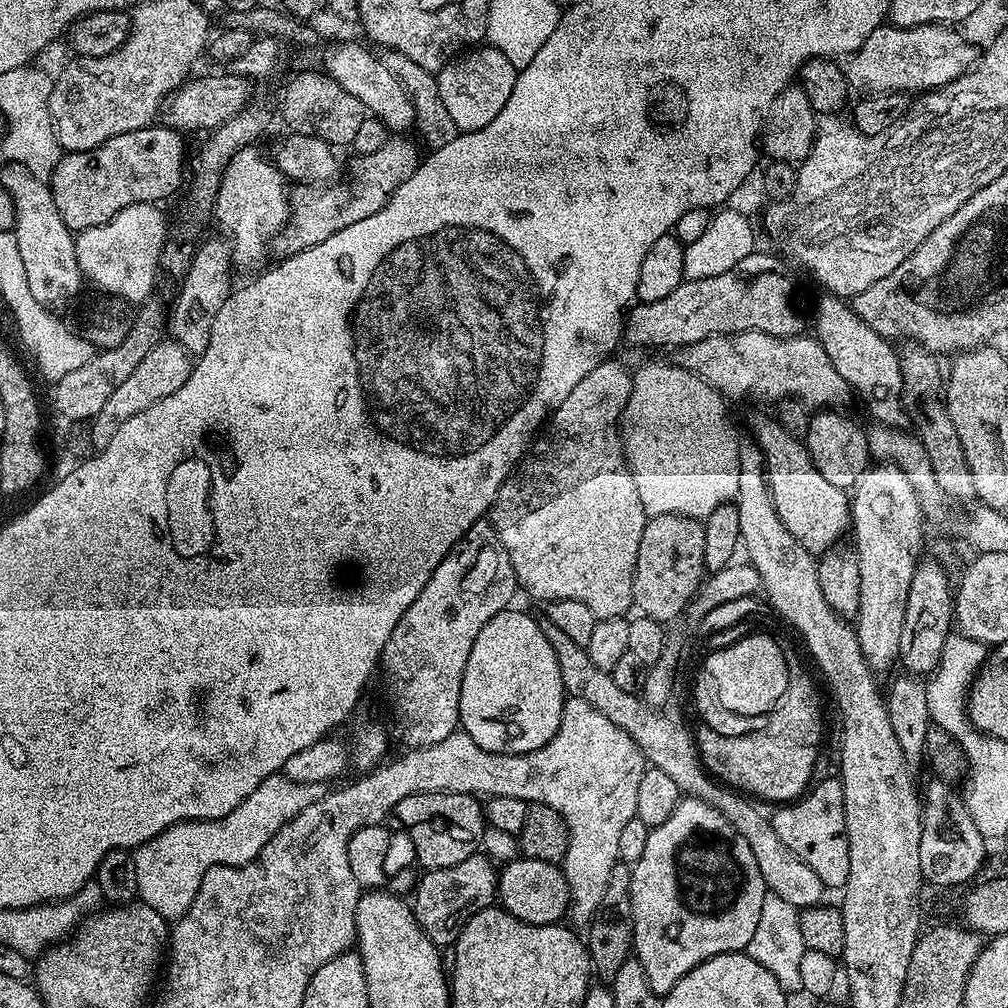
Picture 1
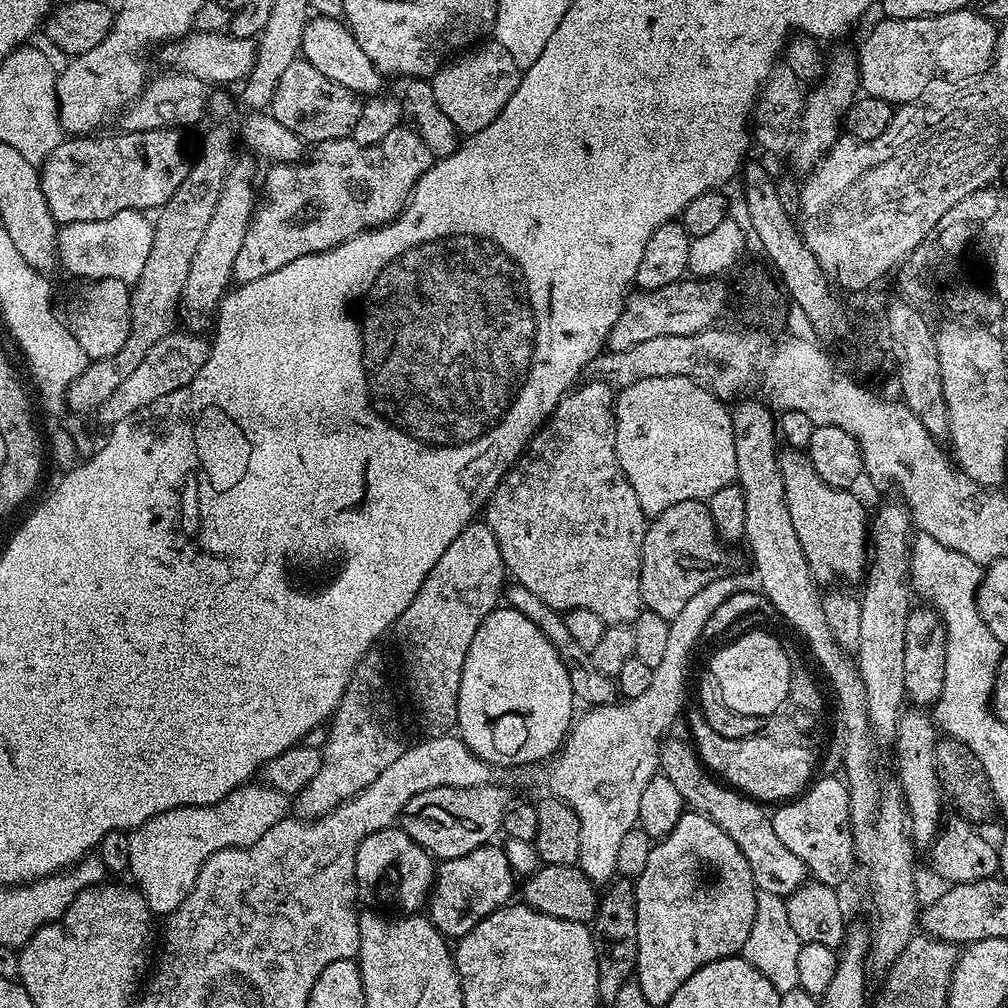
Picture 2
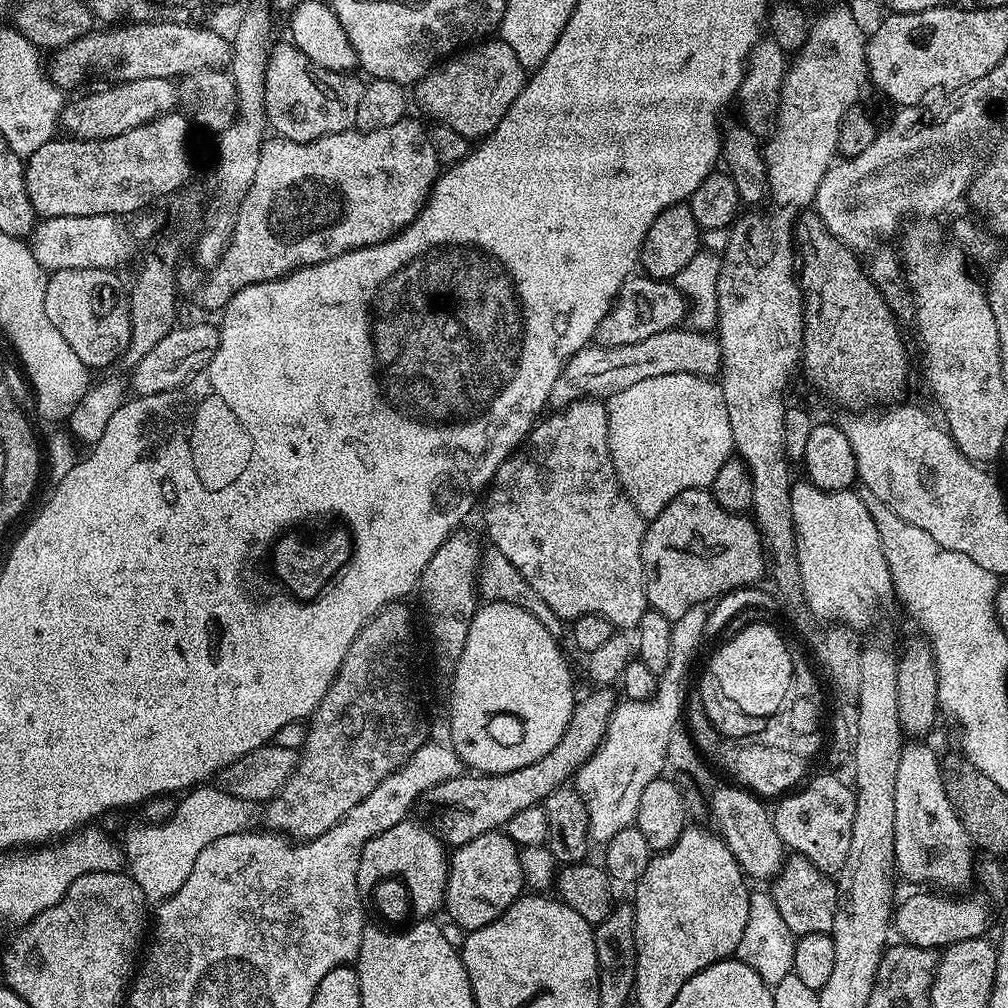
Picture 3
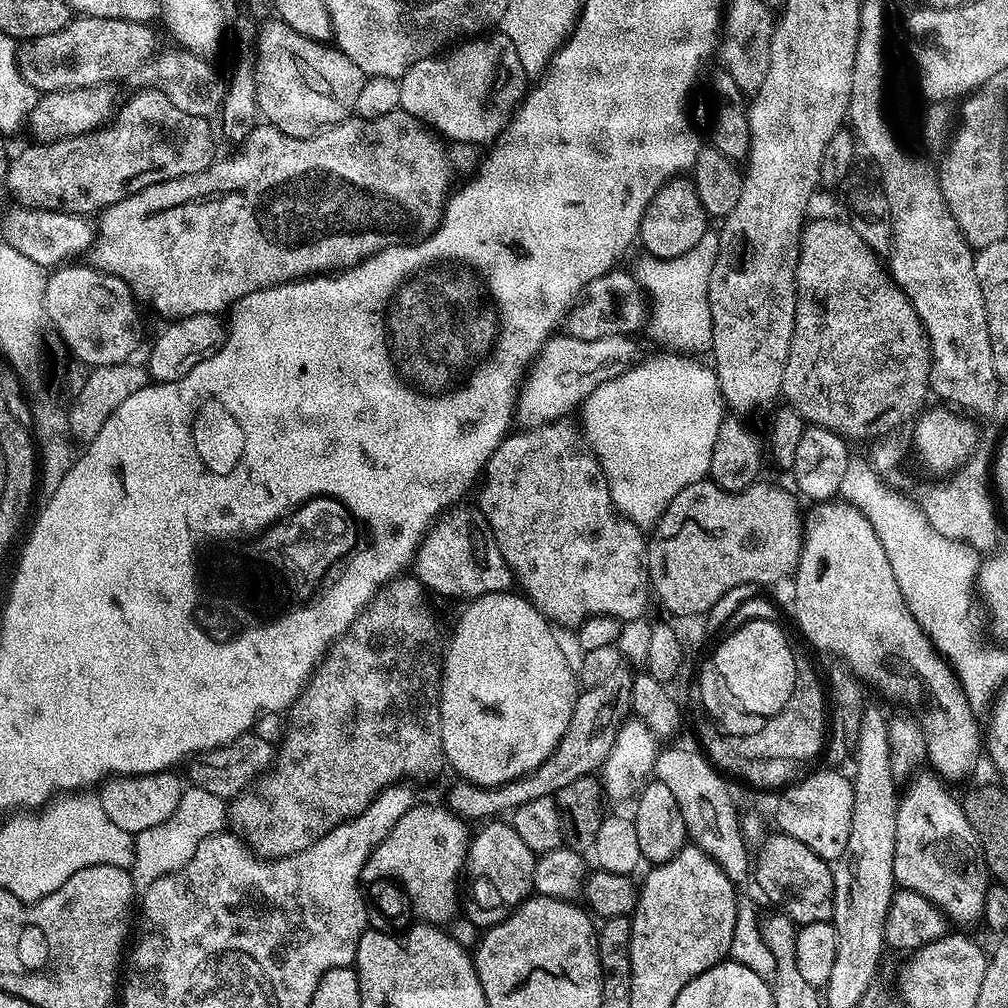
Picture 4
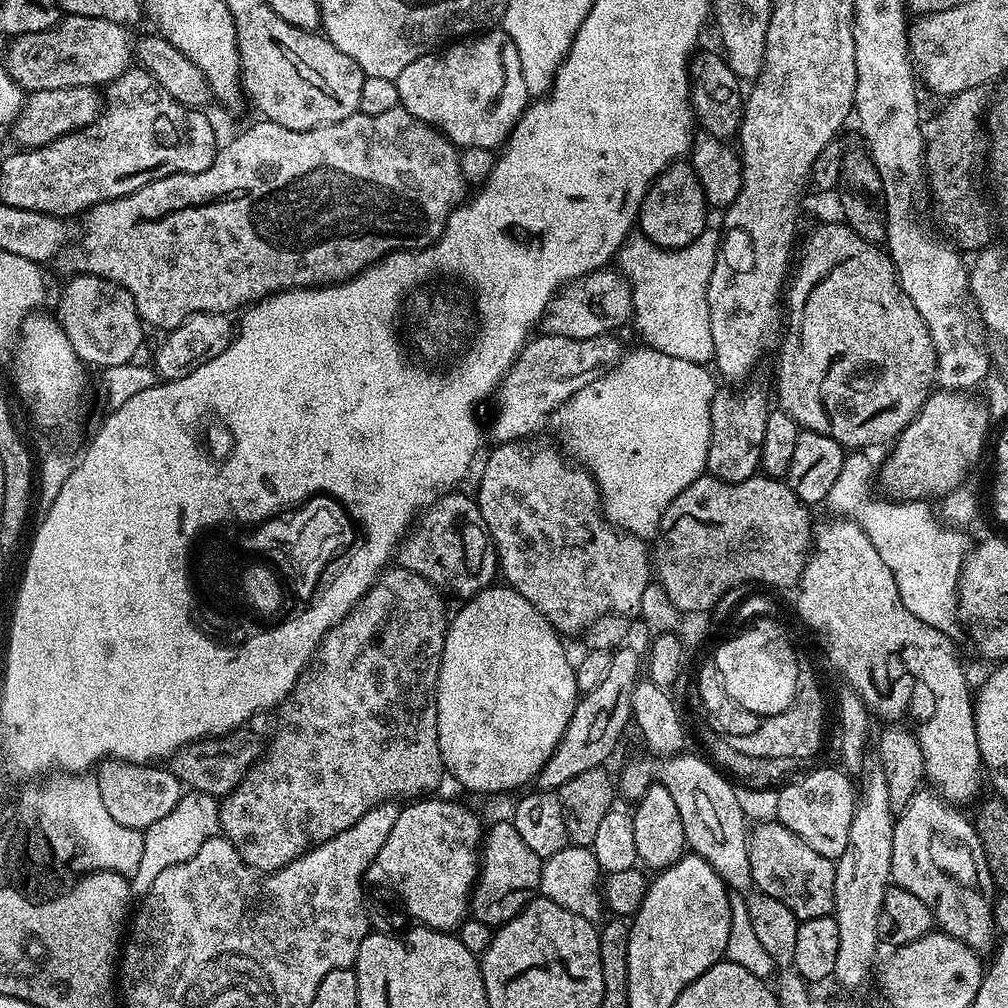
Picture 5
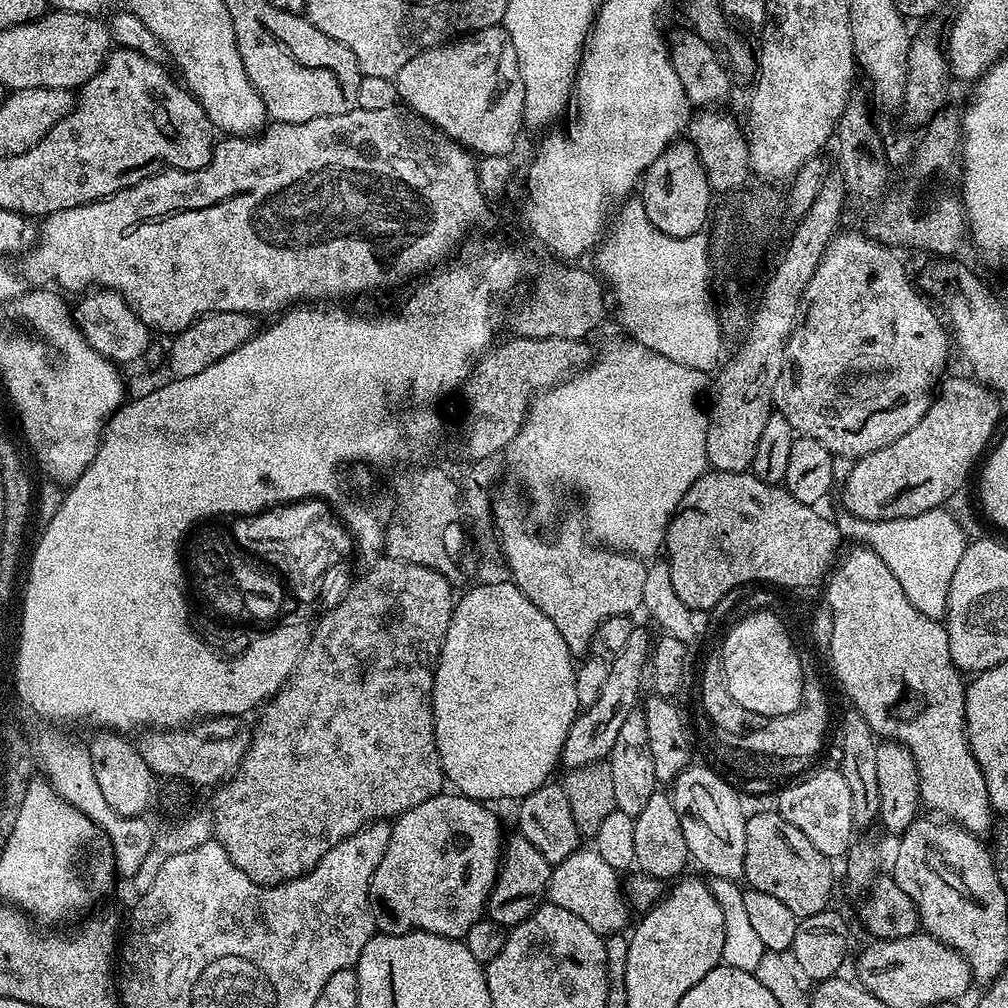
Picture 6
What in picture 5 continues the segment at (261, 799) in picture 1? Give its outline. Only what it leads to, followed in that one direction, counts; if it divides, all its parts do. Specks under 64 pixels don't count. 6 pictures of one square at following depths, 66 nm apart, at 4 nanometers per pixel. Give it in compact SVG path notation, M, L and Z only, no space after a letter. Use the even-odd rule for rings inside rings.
M188 790L170 814L143 830L142 862L138 862L138 870L131 876L130 883L133 893L143 894L154 886L154 878L162 874L162 870L170 870L170 866L178 866L194 854L198 854L198 846L212 836L221 835L220 805L217 797L210 793Z

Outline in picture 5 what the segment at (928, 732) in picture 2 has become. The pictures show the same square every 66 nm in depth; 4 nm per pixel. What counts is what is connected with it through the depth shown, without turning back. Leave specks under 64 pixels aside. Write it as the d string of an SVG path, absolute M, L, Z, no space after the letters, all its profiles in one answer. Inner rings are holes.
M932 790L917 792L905 808L899 809L894 826L891 883L914 894L914 898L922 898L922 902L926 902L926 906L932 911L933 921L938 925L939 931L966 942L966 946L984 954L993 947L992 936L997 935L994 885L975 823L969 817L967 820L960 812L963 811L959 807L953 806Z

